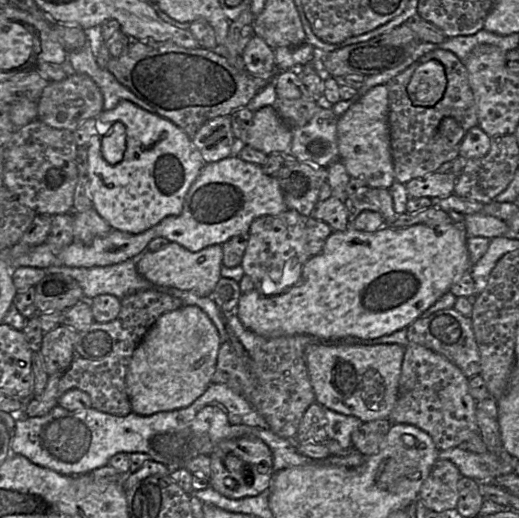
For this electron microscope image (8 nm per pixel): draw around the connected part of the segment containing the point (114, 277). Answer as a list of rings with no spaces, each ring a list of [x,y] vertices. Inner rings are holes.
[[[138,256],[121,263],[91,268],[50,266],[46,274],[61,274],[76,280],[88,301],[98,295],[110,294],[122,300],[140,290],[154,290],[154,283],[137,272]]]

